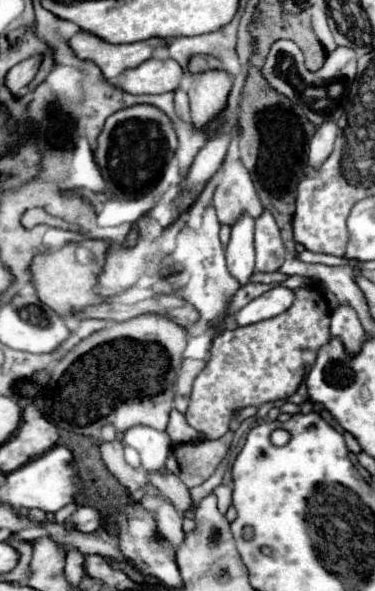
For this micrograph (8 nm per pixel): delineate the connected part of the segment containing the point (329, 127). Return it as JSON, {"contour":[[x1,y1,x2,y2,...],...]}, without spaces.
{"contour":[[330,118,322,122,322,126,316,126,316,134,308,146,308,158,312,166,320,166,330,156,336,134,338,134,338,126]]}

